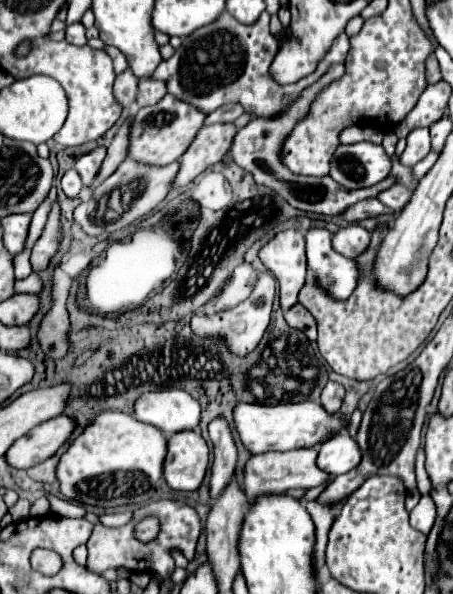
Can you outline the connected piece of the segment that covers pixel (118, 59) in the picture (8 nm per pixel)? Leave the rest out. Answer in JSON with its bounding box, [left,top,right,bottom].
[104,46,128,74]

